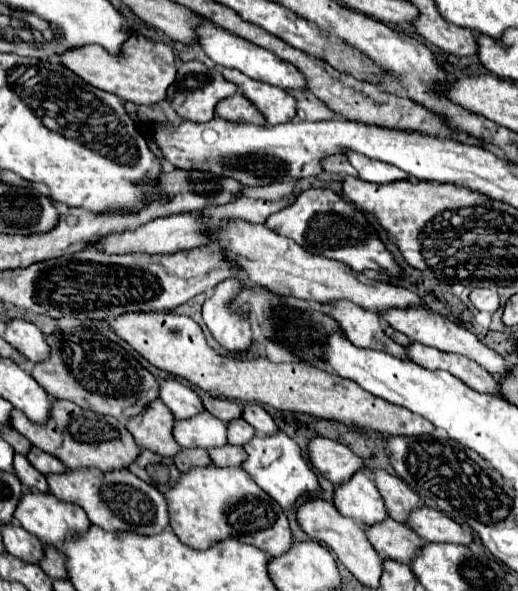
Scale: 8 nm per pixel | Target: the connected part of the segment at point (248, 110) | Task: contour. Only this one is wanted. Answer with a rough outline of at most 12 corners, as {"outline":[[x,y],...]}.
{"outline":[[239,92],[217,104],[231,122],[265,124],[265,116]]}

